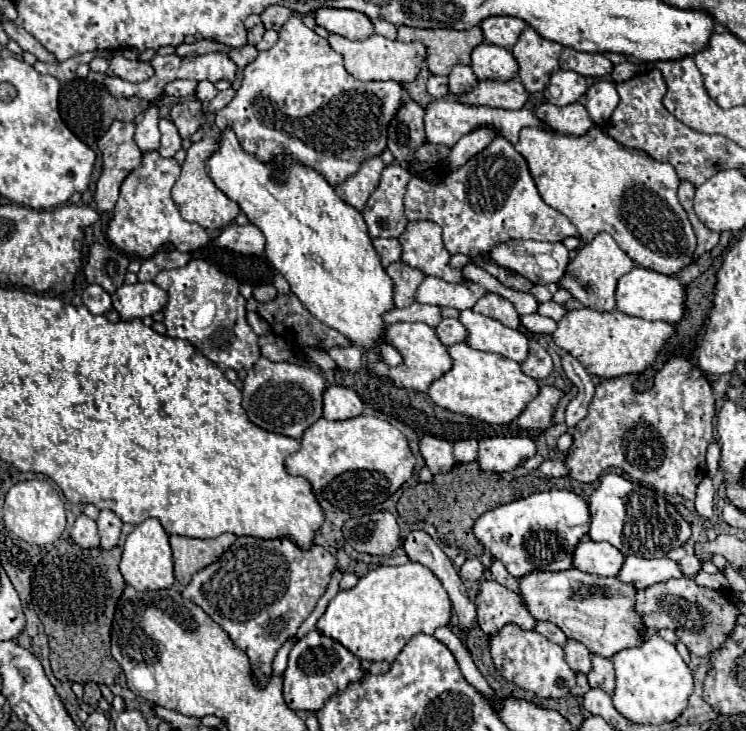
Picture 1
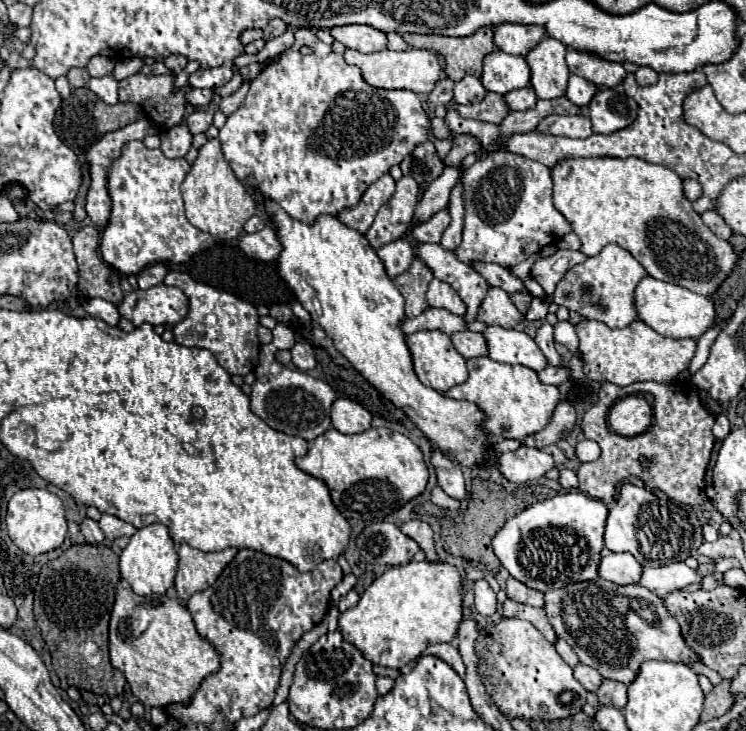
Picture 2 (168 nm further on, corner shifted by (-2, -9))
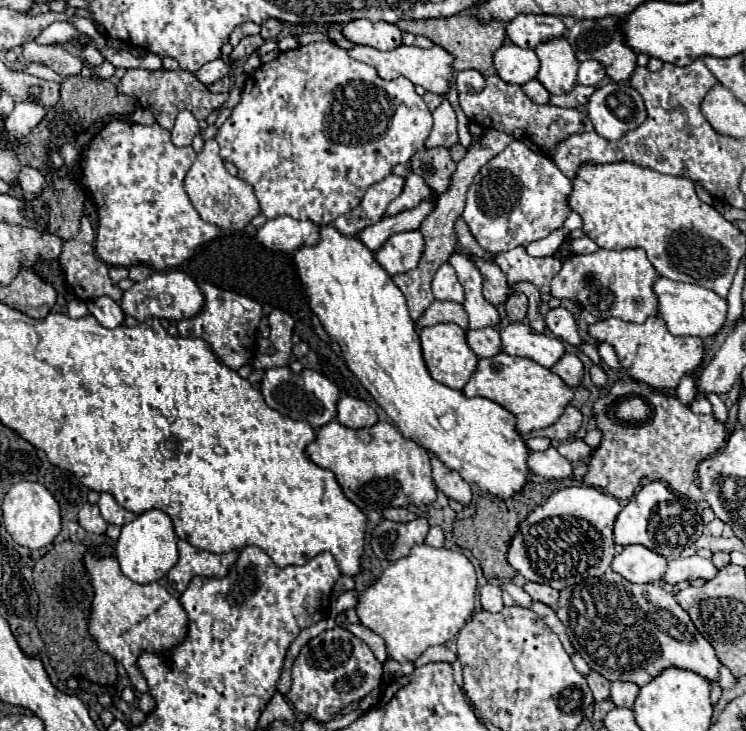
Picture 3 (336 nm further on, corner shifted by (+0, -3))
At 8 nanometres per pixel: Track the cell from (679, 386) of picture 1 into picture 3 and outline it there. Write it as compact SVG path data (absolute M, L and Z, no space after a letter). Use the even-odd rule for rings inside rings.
M620 377L614 381L614 385L610 385L610 391L592 405L592 415L596 419L596 429L602 433L602 441L586 463L586 485L600 487L606 495L626 501L632 497L634 487L640 483L640 479L648 477L652 481L666 481L674 493L680 493L690 501L704 499L704 493L696 485L698 465L706 457L714 455L726 439L724 425L718 423L712 415L698 415L688 405L680 403L678 397L656 393L646 383L628 377ZM630 395L642 397L652 407L650 419L640 423L640 427L620 423L612 413L614 403Z

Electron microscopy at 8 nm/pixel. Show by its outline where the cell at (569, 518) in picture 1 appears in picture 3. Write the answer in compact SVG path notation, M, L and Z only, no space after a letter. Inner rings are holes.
M566 487L556 493L552 493L544 505L538 505L518 527L514 537L508 543L506 559L508 563L528 581L544 583L554 589L572 587L588 577L600 577L610 567L614 559L614 539L612 539L612 527L614 519L620 511L620 501L616 497L604 495L602 491L594 487Z

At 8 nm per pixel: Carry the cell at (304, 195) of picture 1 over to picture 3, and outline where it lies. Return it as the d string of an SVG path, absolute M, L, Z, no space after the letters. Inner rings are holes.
M320 225L320 243L316 243L316 247L300 247L300 251L294 253L294 263L300 271L300 281L304 283L310 309L318 315L326 333L340 345L346 365L354 377L370 391L402 435L436 453L448 469L458 471L468 483L476 483L490 495L506 499L518 493L530 473L526 467L528 447L514 427L514 415L490 399L468 399L462 391L450 389L430 377L422 359L414 321L406 309L406 297L394 285L392 277L376 263L374 253L358 237L346 237L334 225Z

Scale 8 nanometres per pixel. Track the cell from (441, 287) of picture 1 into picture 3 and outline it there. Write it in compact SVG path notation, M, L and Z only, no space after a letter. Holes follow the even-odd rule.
M444 263L434 279L432 279L432 293L438 301L456 301L456 303L462 303L464 301L464 289L456 277L456 271Z

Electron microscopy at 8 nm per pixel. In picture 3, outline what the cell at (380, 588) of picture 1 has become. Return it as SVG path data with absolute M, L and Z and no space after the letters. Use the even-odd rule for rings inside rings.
M416 545L412 547L408 557L402 557L390 567L386 567L382 577L360 595L356 615L364 627L368 627L370 631L374 631L384 639L390 659L394 657L394 661L398 663L406 661L412 663L424 649L446 643L464 627L464 623L474 611L474 593L476 593L474 567L460 551Z

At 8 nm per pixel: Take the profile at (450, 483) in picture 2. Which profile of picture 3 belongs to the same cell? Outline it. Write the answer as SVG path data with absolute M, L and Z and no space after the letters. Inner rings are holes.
M432 455L432 477L434 477L436 487L446 497L452 497L452 499L460 501L462 505L468 505L472 501L470 485L460 477L458 471L452 471L452 469L444 467L444 463L436 455Z

